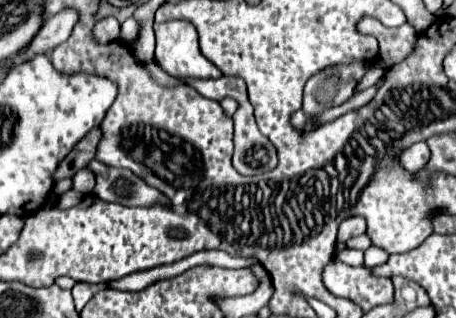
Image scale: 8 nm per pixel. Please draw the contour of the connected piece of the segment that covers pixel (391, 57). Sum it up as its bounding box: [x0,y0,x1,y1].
[359,17,417,67]

